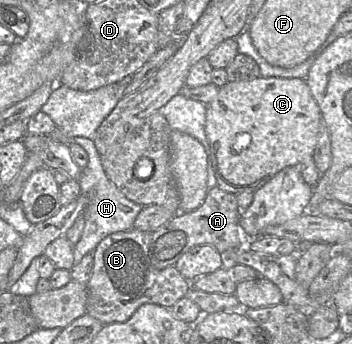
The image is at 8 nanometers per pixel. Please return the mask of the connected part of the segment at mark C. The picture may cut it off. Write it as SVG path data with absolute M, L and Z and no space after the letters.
M260 76L252 80L228 81L219 87L217 96L206 106L205 134L211 148L217 186L235 195L255 193L282 169L313 156L323 124L322 112L306 79Z

